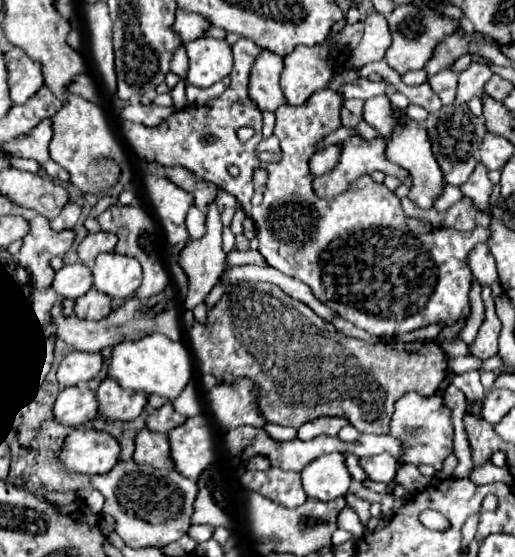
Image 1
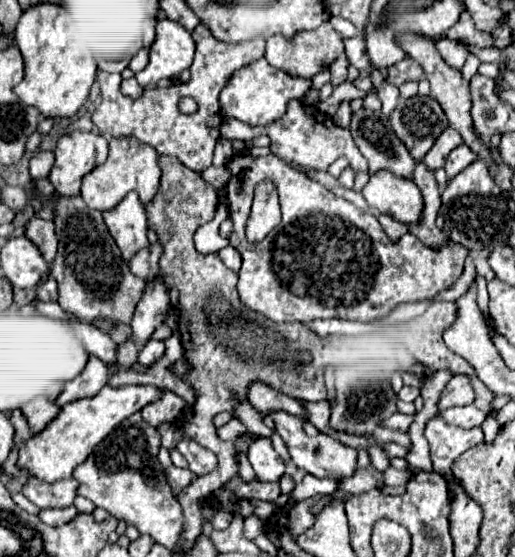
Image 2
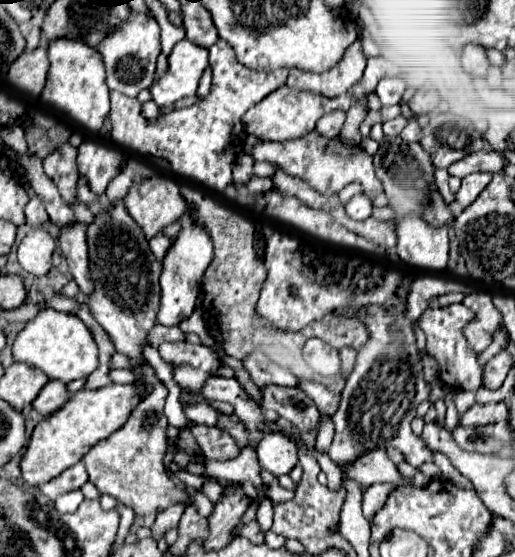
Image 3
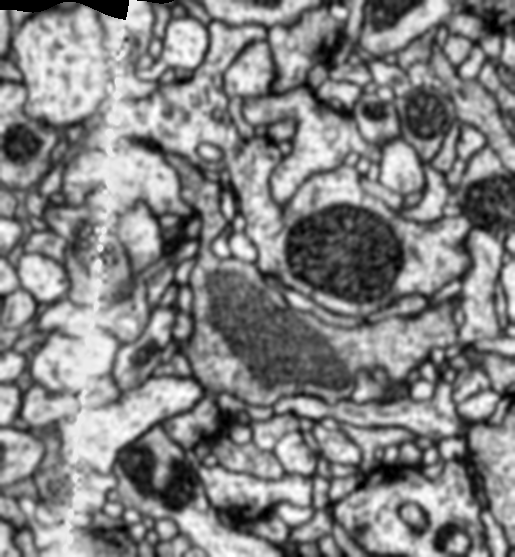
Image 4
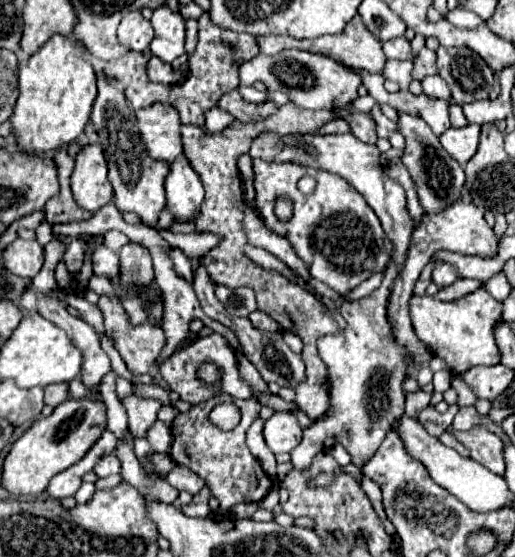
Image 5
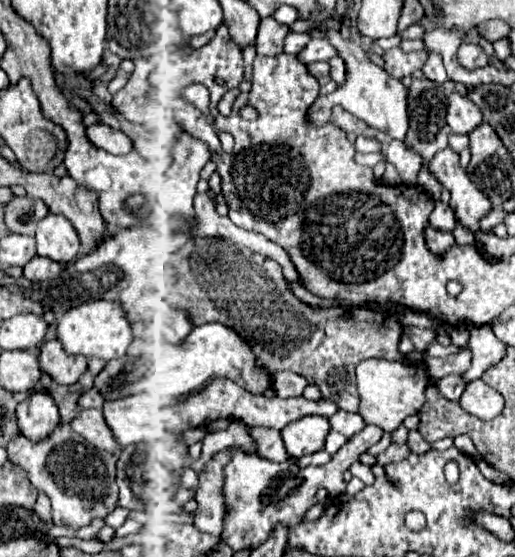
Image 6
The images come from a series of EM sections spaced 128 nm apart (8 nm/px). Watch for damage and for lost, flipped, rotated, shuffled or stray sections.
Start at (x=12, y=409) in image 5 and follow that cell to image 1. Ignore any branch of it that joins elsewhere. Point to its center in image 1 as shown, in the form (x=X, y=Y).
(x=116, y=406)

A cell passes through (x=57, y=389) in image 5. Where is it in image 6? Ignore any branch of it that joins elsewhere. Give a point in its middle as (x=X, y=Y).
(x=90, y=425)

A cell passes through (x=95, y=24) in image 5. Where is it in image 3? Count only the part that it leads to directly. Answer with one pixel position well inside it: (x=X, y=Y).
(x=92, y=15)

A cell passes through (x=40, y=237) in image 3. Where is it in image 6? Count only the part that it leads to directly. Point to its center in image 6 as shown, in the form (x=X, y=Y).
(x=56, y=239)

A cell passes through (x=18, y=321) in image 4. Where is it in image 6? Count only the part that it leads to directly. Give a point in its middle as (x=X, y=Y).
(x=39, y=270)

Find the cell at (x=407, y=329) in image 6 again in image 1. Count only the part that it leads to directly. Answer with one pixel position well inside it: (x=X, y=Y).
(x=470, y=383)

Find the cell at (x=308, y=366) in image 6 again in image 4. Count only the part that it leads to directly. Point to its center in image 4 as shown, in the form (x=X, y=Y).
(x=247, y=343)

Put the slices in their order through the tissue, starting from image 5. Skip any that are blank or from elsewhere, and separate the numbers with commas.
5, 3, 2, 4, 1, 6

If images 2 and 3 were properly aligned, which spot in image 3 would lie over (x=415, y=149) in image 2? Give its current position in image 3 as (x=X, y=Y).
(x=432, y=172)

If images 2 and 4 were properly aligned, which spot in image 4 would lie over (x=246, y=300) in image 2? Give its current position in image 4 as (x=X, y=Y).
(x=266, y=294)

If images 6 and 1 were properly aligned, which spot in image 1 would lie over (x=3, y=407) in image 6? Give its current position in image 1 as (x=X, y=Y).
(x=64, y=438)

